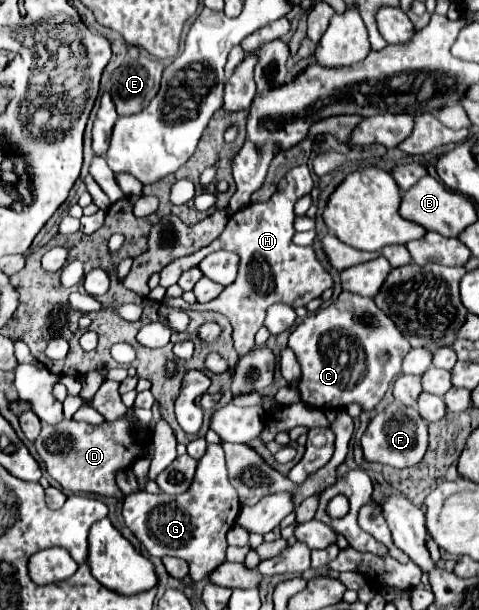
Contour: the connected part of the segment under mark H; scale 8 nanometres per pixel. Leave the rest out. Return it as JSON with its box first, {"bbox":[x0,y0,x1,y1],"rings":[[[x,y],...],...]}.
{"bbox":[159,166,333,356],"rings":[[[299,166],[299,168],[289,170],[283,176],[283,180],[279,182],[277,192],[267,202],[249,204],[249,206],[237,210],[229,218],[223,234],[215,242],[211,242],[209,246],[205,246],[203,250],[199,250],[191,256],[178,258],[165,266],[160,272],[159,285],[168,288],[177,283],[185,270],[199,265],[201,260],[211,252],[229,250],[229,252],[239,254],[239,258],[241,258],[241,268],[239,268],[237,280],[231,286],[223,288],[223,292],[217,298],[213,298],[211,302],[205,304],[188,304],[182,297],[178,297],[174,298],[173,307],[186,311],[219,312],[219,314],[227,316],[231,326],[233,326],[235,350],[243,356],[253,348],[255,332],[263,326],[265,310],[269,306],[283,302],[283,304],[289,304],[291,308],[299,308],[299,306],[305,306],[307,302],[319,298],[327,288],[331,288],[333,280],[331,280],[329,272],[315,258],[313,248],[301,248],[301,246],[295,246],[291,242],[291,238],[295,234],[295,230],[293,230],[293,218],[295,218],[293,206],[301,196],[309,194],[311,188],[313,188],[313,180],[311,180],[307,166]]]}

